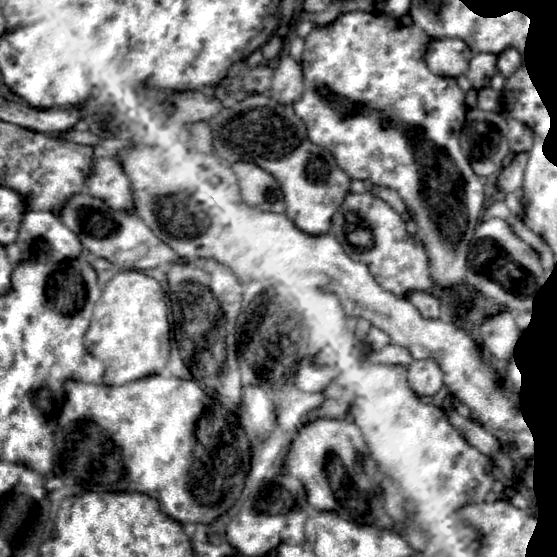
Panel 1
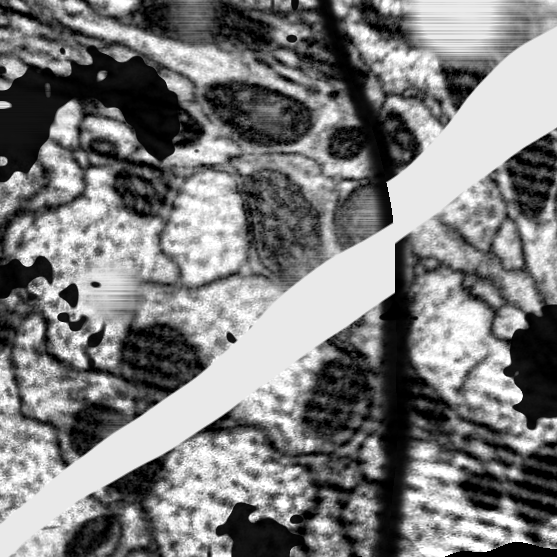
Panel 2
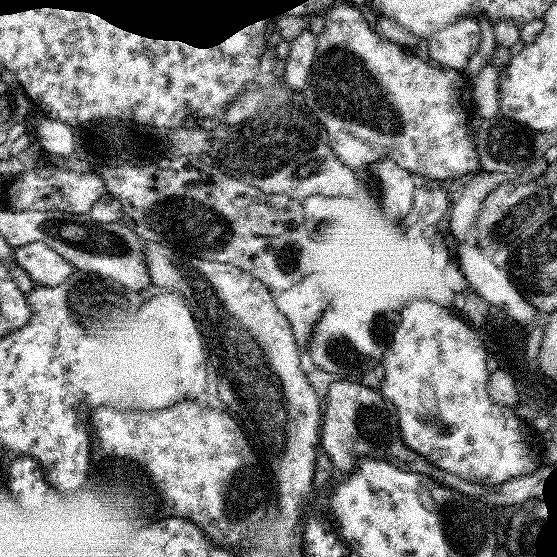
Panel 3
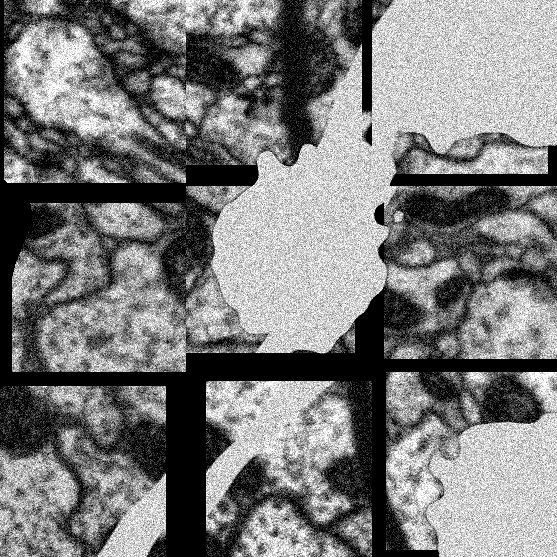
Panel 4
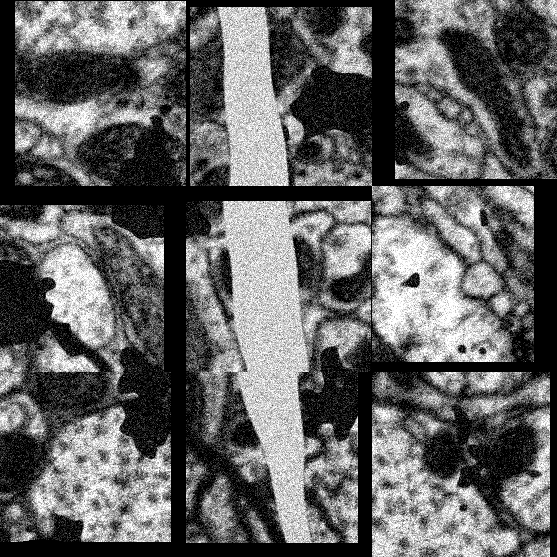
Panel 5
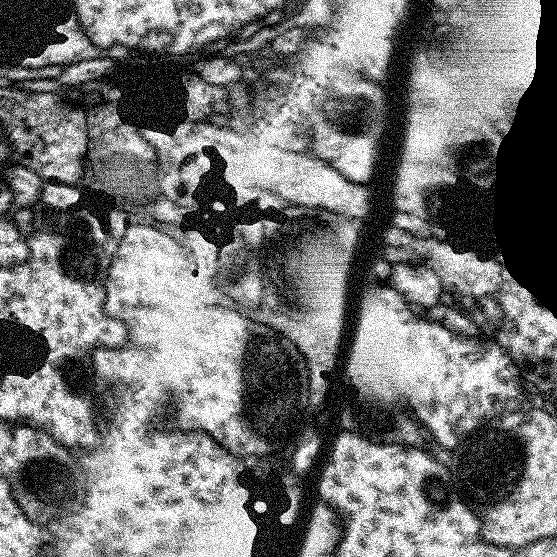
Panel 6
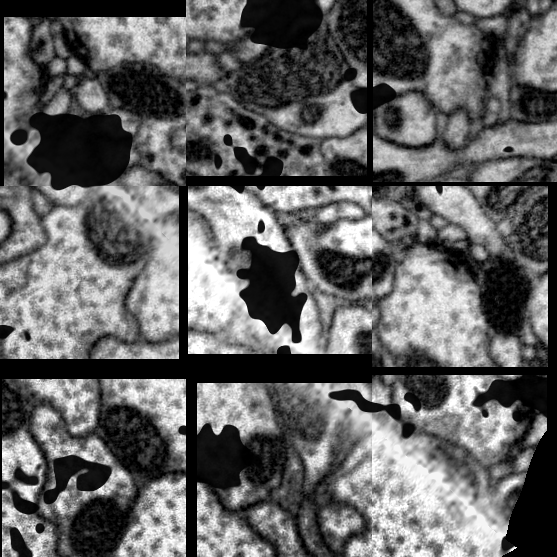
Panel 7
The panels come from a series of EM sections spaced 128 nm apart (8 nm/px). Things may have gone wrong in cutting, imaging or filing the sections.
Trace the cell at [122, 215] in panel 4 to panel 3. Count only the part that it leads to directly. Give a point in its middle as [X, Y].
[46, 269]

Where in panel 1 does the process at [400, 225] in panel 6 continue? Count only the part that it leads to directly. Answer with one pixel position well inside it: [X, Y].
[429, 306]

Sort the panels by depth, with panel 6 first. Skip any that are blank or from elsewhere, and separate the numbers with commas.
6, 1, 2, 5, 3, 7, 4

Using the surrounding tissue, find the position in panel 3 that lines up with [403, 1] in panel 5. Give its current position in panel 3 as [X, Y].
[397, 98]

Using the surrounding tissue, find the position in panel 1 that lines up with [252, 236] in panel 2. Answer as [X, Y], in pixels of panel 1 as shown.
[170, 339]

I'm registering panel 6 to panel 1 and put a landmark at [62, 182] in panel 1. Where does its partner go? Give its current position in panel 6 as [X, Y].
[62, 144]

